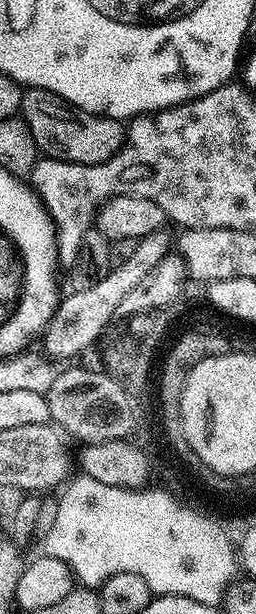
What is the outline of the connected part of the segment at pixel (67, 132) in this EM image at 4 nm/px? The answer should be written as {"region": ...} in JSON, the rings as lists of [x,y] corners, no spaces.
{"region":[[[27,88],[22,95],[22,120],[28,123],[32,139],[36,139],[39,154],[68,161],[71,165],[99,165],[120,151],[126,141],[127,126],[116,117],[101,117],[84,113],[54,93],[43,89]]]}

